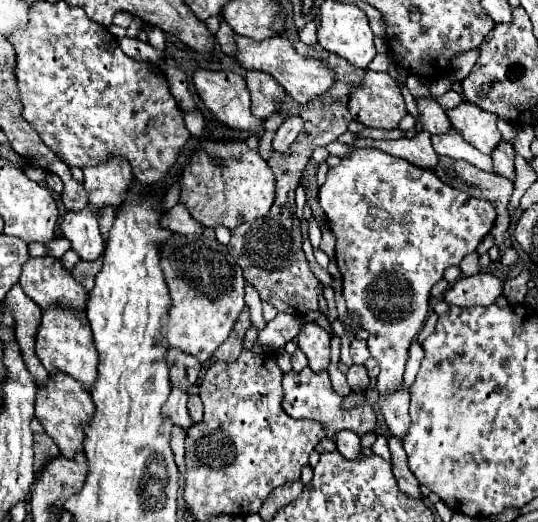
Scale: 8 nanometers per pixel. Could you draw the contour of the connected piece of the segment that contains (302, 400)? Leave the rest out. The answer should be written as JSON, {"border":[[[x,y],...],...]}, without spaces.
{"border":[[[304,368],[302,372],[288,372],[284,374],[284,410],[292,416],[292,418],[310,418],[318,424],[322,424],[324,432],[328,438],[336,440],[338,432],[342,430],[350,430],[354,434],[358,434],[360,438],[368,432],[376,430],[376,412],[372,408],[372,404],[364,398],[364,402],[360,402],[358,406],[350,408],[350,410],[342,410],[342,396],[332,388],[330,376],[328,372],[312,372],[310,368]]]}

